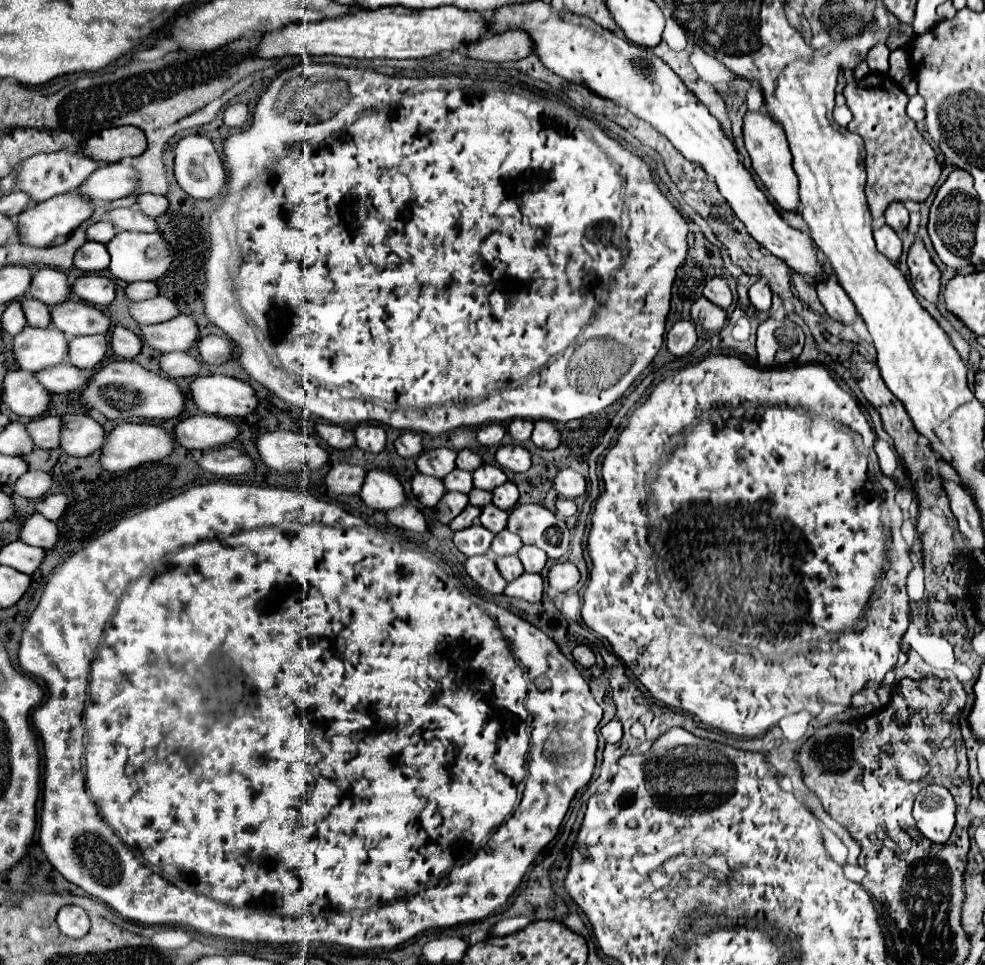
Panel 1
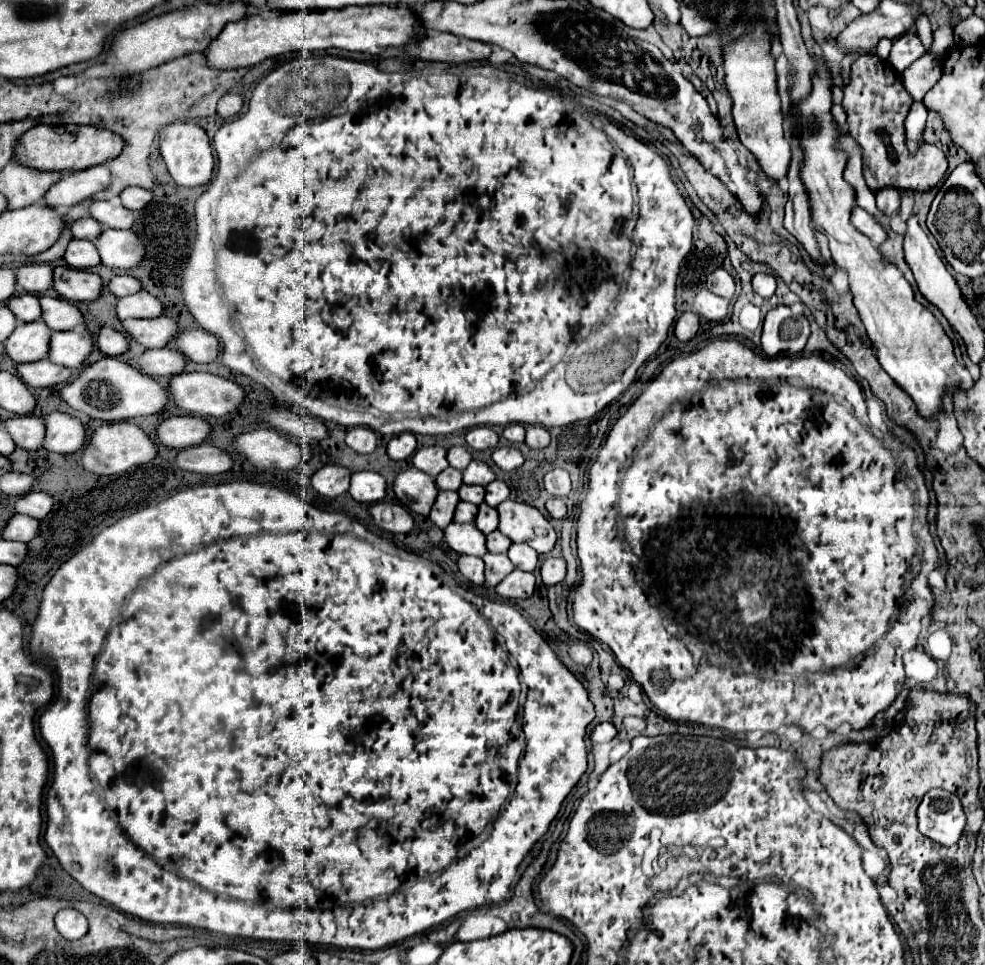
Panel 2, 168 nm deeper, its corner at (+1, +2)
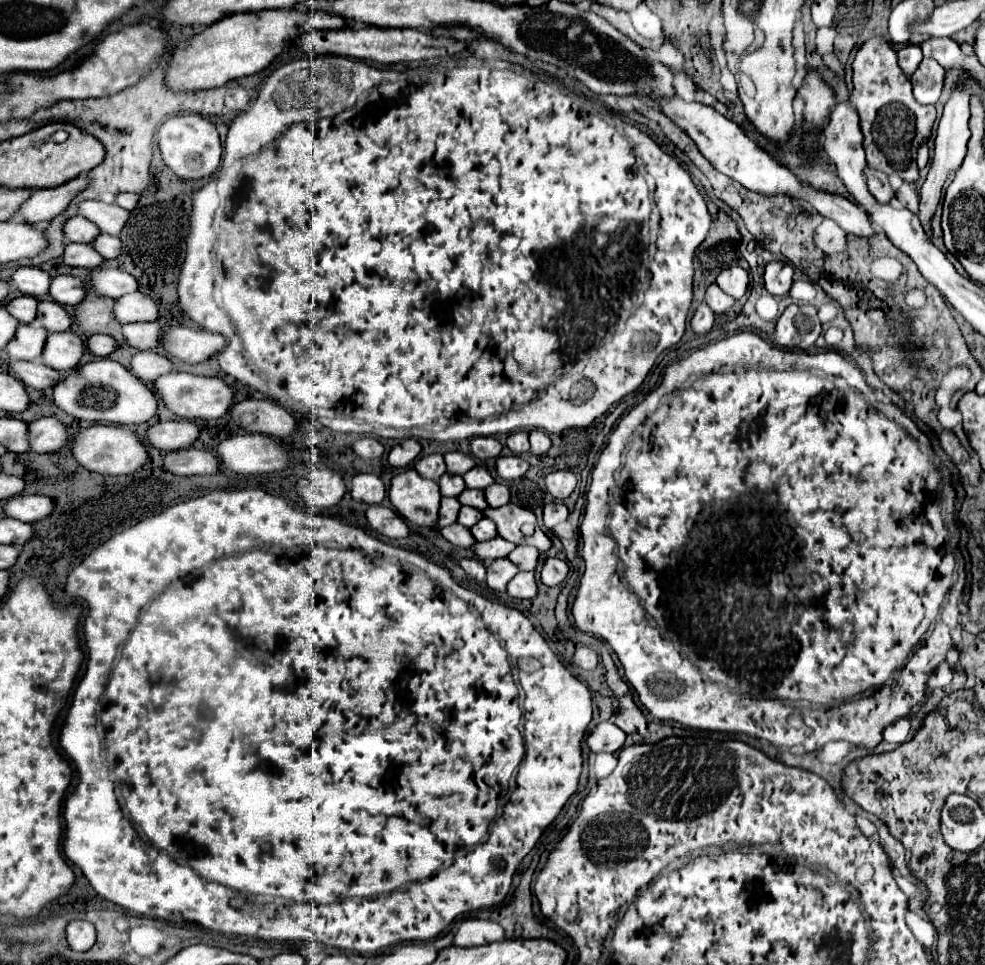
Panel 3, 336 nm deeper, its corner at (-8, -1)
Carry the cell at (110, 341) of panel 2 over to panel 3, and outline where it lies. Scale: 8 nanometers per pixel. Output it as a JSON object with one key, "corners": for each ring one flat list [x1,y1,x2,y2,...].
{"corners":[[96,334,96,336,90,336,88,340,88,350,100,358,110,356,116,348,118,348,118,342,108,334]]}

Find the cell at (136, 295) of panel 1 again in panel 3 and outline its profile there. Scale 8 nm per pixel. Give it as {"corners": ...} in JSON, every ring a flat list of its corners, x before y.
{"corners":[[94,270,92,272,92,288,108,298,118,300,124,294,136,292,138,282,124,270]]}

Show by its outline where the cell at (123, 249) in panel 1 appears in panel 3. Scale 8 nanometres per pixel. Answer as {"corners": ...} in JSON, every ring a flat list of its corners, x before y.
{"corners":[[100,234,92,246,96,248,96,252,100,252,106,260,112,260,112,258,120,258,122,252,124,252,124,244,118,236,110,236,110,234]]}

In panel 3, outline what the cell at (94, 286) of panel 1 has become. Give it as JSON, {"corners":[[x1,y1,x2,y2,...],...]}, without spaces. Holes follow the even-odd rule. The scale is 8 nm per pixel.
{"corners":[[72,274,56,276,50,284,50,296,64,306,76,306,86,298,84,282],[66,300,80,300,80,302,66,302]]}

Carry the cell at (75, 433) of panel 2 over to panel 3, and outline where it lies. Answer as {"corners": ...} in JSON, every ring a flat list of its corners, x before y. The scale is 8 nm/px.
{"corners":[[54,416,30,422,30,444,34,452,58,452,70,446,68,428]]}

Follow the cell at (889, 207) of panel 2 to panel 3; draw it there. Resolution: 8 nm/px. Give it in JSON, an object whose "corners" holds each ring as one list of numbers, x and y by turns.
{"corners":[[866,168,866,176,868,176,868,188,876,200,880,200,882,204,888,204,890,200,896,198,896,190,892,188,888,174]]}

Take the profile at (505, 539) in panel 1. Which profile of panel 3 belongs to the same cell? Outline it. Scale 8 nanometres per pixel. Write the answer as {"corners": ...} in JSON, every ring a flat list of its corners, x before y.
{"corners":[[496,536,492,540,486,540,486,542,478,542,474,546,474,554,480,558,480,560,496,560,496,558,506,558,516,546,508,540,504,540,502,536]]}

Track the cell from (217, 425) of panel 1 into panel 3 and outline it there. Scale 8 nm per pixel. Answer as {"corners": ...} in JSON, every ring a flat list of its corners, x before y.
{"corners":[[188,420,158,422,148,428,148,442,164,452,190,448,200,436,200,428]]}

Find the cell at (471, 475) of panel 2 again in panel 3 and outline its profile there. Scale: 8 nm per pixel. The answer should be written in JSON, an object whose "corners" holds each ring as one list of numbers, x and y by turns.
{"corners":[[474,466,470,472,466,472,464,474,464,480,466,480,466,486,468,488,480,488,480,490,484,490,484,488,488,488,490,484,494,484,494,478,492,478,492,474,488,472,488,468,486,466]]}

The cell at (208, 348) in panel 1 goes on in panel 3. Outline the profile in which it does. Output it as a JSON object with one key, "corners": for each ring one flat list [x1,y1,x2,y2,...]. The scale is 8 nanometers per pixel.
{"corners":[[186,326,170,328,162,338,162,346,168,350,168,354,188,364,206,362,208,358,216,356,224,348,224,344,226,340,220,334]]}

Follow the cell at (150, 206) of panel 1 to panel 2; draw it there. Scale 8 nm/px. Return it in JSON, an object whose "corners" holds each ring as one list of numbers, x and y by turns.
{"corners":[[129,187,119,195,119,201,125,209,143,209,151,201,151,191,141,187]]}

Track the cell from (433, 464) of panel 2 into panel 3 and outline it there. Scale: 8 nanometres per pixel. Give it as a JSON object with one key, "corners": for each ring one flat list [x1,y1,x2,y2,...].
{"corners":[[430,454,430,456,424,456,424,458,420,458,420,460,414,462,414,468,416,468,424,478,438,480,438,478,446,472,444,456,442,456,442,454]]}

